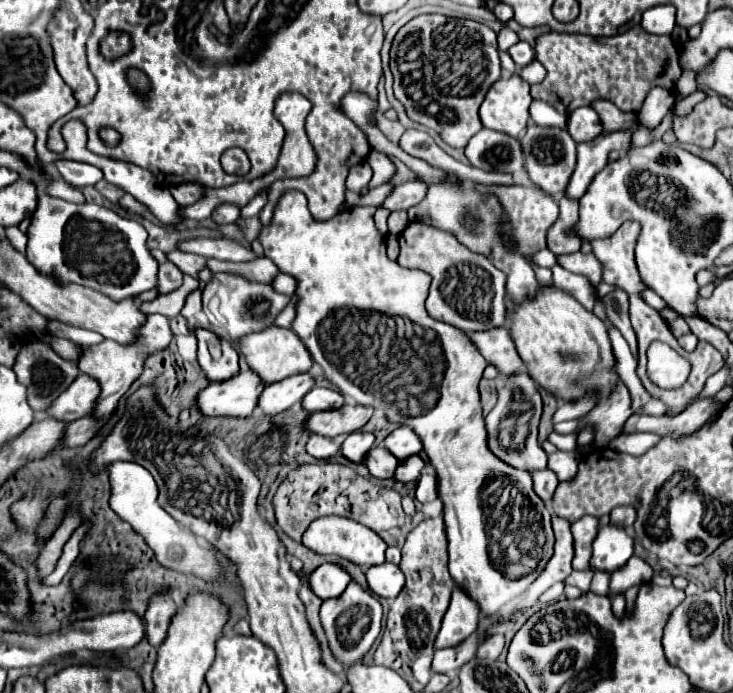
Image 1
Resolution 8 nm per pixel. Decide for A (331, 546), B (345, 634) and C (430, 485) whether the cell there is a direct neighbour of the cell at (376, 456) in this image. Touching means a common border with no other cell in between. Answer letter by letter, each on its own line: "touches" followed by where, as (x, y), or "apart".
A: apart
B: apart
C: apart

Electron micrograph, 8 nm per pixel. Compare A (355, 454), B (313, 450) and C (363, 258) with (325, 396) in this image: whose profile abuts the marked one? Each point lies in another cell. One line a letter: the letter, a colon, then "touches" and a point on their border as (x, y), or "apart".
A: apart
B: apart
C: touches (342, 395)

